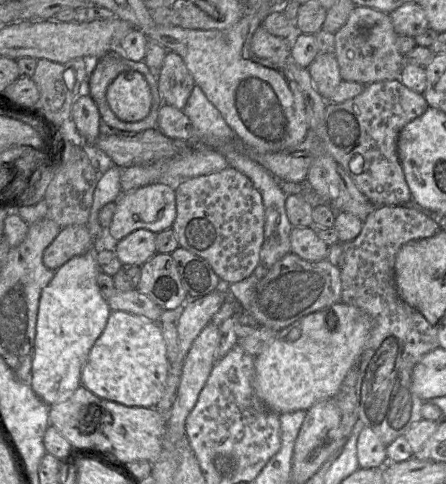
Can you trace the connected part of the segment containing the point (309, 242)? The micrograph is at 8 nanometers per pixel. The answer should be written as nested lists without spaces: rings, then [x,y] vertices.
[[[312,226],[293,227],[290,234],[291,252],[307,261],[327,259],[329,246],[321,240]]]

